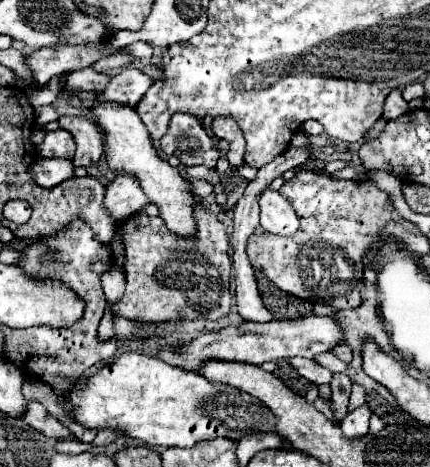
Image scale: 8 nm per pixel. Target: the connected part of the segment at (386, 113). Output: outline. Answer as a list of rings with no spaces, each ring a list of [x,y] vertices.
[[[393,89],[387,95],[385,107],[383,107],[383,117],[389,121],[389,119],[395,119],[395,117],[401,117],[407,111],[409,111],[409,107],[407,107],[407,101],[401,97],[401,91],[399,89]]]

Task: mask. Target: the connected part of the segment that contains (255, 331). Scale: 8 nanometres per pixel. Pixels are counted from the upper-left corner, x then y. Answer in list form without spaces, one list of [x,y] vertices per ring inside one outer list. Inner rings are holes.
[[[309,315],[293,321],[269,321],[269,323],[241,323],[231,325],[227,329],[221,329],[217,333],[205,333],[181,347],[181,351],[175,349],[163,349],[159,357],[169,363],[183,369],[195,371],[203,361],[207,359],[219,359],[219,361],[241,361],[241,363],[253,363],[261,365],[265,361],[277,361],[277,359],[291,359],[291,357],[309,357],[313,359],[321,351],[331,351],[335,345],[343,343],[345,331],[341,329],[339,321],[335,317],[319,317]]]

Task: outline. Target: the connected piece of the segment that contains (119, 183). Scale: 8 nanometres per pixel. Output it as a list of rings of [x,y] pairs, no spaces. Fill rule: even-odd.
[[[117,175],[105,191],[105,205],[107,213],[111,213],[111,219],[115,223],[125,221],[129,215],[133,215],[137,209],[141,209],[149,199],[139,187],[139,181],[133,175]]]

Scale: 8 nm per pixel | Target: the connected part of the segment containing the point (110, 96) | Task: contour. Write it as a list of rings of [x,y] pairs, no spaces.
[[[127,67],[111,79],[111,83],[107,85],[107,89],[103,93],[97,93],[97,99],[117,101],[117,103],[125,103],[125,105],[133,107],[153,83],[155,83],[155,79],[151,75],[147,75],[143,69]]]

